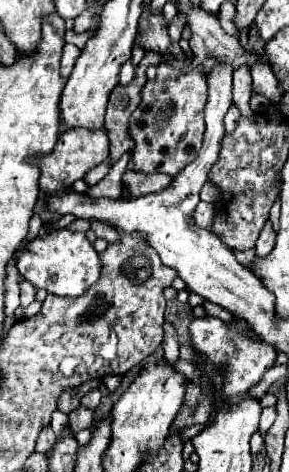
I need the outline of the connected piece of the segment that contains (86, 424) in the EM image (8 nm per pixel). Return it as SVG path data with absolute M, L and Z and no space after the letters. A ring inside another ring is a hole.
M77 407L75 411L69 413L69 425L71 425L73 433L77 433L81 429L89 429L93 425L93 411L87 407Z

